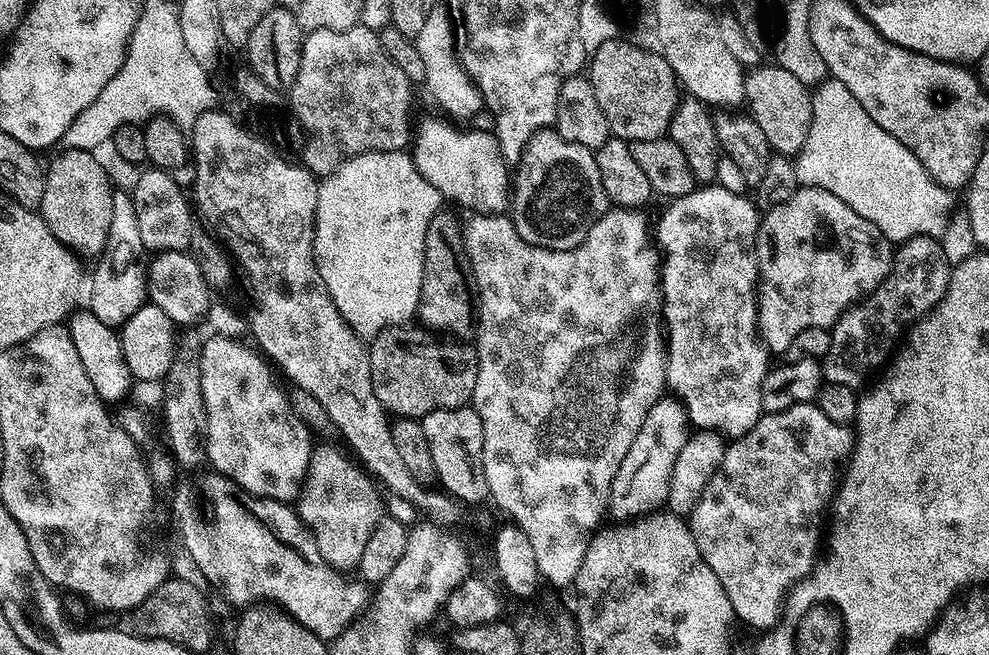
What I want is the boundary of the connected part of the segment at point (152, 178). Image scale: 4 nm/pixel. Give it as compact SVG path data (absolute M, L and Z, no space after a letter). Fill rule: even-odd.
M151 166L144 170L137 178L136 185L130 188L130 195L134 202L134 218L138 218L138 234L142 234L145 249L156 252L183 252L191 249L194 208L189 193L187 196L180 189L171 171Z

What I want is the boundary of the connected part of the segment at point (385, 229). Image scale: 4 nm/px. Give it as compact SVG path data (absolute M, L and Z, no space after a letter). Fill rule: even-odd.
M407 151L402 152L367 152L361 156L351 156L345 164L338 166L338 170L332 175L323 177L319 181L318 206L316 218L312 225L312 256L318 266L318 274L322 274L322 282L326 282L326 290L332 299L332 305L338 310L338 314L354 330L354 334L361 340L370 342L384 328L395 324L409 323L417 315L420 307L420 291L424 281L424 247L426 246L426 230L430 226L430 218L441 211L442 197L439 190L430 186L426 178L416 169L415 159Z

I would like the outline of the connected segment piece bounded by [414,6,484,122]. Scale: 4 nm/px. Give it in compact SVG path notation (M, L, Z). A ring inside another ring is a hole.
M438 6L430 10L430 18L426 18L426 26L415 36L418 54L422 54L422 62L426 65L426 78L423 87L428 88L430 95L436 99L445 117L453 121L468 120L476 116L484 108L484 100L476 89L476 84L460 65L460 57L456 54L456 42L453 29L450 27L450 13L447 7ZM453 116L453 117L452 117Z

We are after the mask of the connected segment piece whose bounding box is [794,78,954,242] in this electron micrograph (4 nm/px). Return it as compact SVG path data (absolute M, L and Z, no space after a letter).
M825 79L811 98L810 130L794 160L799 183L830 190L854 214L862 214L866 222L878 226L887 240L903 242L915 236L943 236L954 215L953 193L943 188L898 138L886 134L840 80Z

